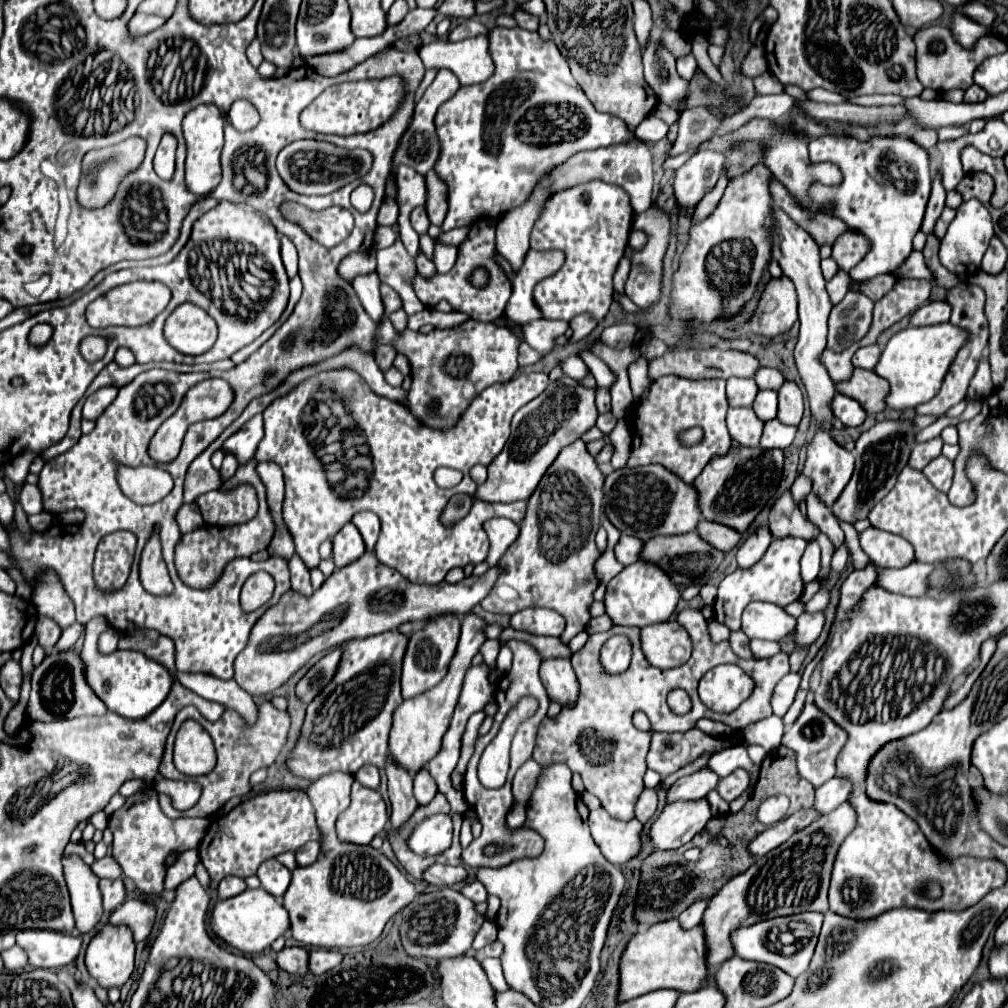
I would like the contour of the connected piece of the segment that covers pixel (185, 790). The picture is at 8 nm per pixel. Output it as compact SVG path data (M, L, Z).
M161 774L155 778L153 788L157 792L165 792L165 794L173 796L173 804L177 806L177 810L191 808L199 798L197 784L183 784L183 782L175 782L175 780L165 780L165 776L161 776Z

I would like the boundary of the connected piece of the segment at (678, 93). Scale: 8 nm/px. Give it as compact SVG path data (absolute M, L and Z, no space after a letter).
M651 36L643 48L643 68L645 80L657 94L659 102L681 114L685 110L681 100L685 100L685 88L689 88L689 80L677 74L675 56L655 36Z

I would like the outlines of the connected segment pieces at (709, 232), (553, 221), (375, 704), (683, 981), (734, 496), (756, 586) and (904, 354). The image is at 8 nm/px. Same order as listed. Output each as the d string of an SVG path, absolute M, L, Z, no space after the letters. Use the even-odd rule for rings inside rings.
M755 164L745 176L729 180L723 198L715 206L715 210L703 218L697 220L689 230L689 244L685 252L681 254L681 264L673 278L673 300L671 300L671 316L683 318L683 320L699 320L699 322L711 322L719 316L731 316L735 314L747 300L751 300L755 286L767 268L767 262L771 260L771 236L769 228L773 224L771 216L771 194L767 188L769 182L769 168L765 164Z
M603 182L577 186L547 200L541 218L533 226L531 248L557 248L565 254L565 262L557 274L541 281L534 289L534 300L545 318L565 322L579 314L591 314L597 322L605 318L613 300L611 278L627 246L631 220L633 210L627 194Z
M389 630L381 636L349 640L339 646L341 666L337 666L333 680L323 692L309 702L297 744L285 760L293 776L315 782L331 772L355 774L365 764L385 766L391 716L403 702L401 660L407 642L407 634Z
M665 920L647 930L639 930L627 944L621 956L621 986L619 1000L631 1000L659 988L675 988L681 992L695 992L709 980L705 966L705 934L701 924L691 930L681 928L679 920Z
M731 446L725 456L713 456L713 460L693 482L699 492L699 508L703 518L731 526L737 532L745 532L763 506L775 496L783 476L783 464L783 450Z
M783 538L783 540L773 540L771 546L767 548L765 556L751 566L749 570L735 570L733 574L725 576L719 584L717 600L713 604L715 620L725 624L731 632L741 628L741 615L749 602L753 600L769 600L775 602L777 606L787 606L795 600L801 598L803 594L803 580L799 574L799 558L807 546L807 540L803 538Z
M949 322L937 326L909 326L897 332L885 346L875 372L885 376L891 384L891 392L887 396L887 406L895 410L915 408L923 402L929 402L941 390L941 384L957 358L959 348L969 342L969 332L957 328Z

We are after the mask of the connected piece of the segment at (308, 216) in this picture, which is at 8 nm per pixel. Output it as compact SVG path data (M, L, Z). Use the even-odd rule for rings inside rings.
M285 202L285 204L281 204L279 210L287 220L295 222L299 228L309 232L309 236L313 236L313 240L317 240L321 246L329 248L329 236L335 236L335 210L339 210L339 208L333 206L333 208L315 212L297 202Z

